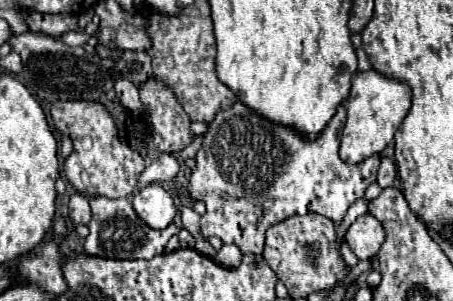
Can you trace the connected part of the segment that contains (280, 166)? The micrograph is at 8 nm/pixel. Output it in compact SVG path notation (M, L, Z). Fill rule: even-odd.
M235 102L231 108L221 110L209 124L209 132L203 136L203 146L197 154L197 168L193 170L187 188L189 198L203 202L207 206L207 212L201 216L203 236L219 236L223 244L235 244L243 254L261 256L267 228L287 220L293 214L315 212L339 224L347 208L357 198L363 198L365 188L375 180L379 168L377 154L363 160L361 164L347 164L339 158L339 134L343 122L345 122L345 108L341 106L335 118L323 130L323 134L315 142L309 142L291 128L273 124L257 116L241 102Z

